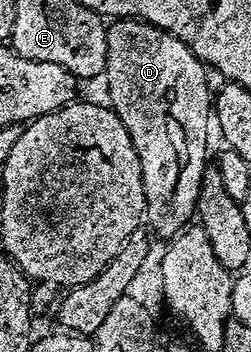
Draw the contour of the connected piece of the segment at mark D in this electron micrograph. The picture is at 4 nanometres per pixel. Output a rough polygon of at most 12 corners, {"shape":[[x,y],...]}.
{"shape":[[107,29],[110,108],[146,224],[196,216],[213,89],[167,35]]}

